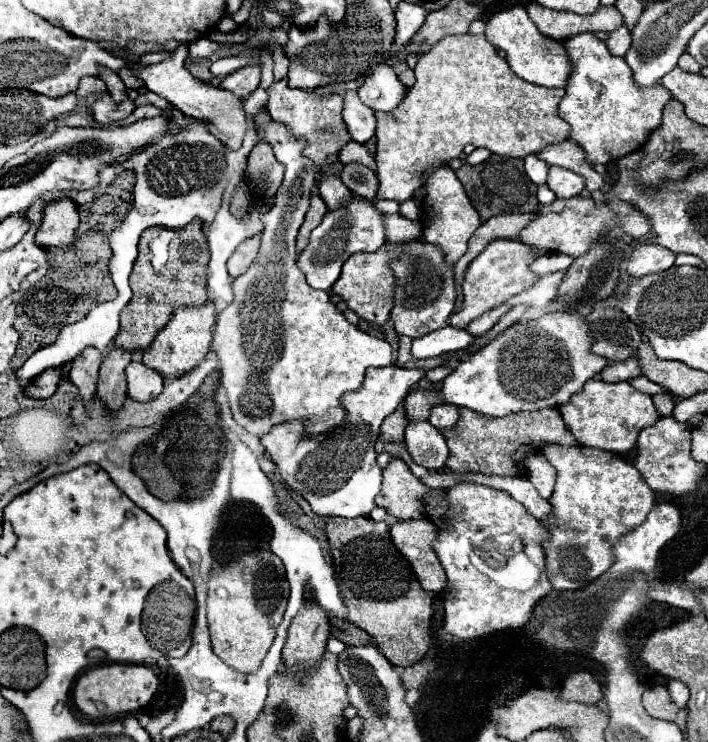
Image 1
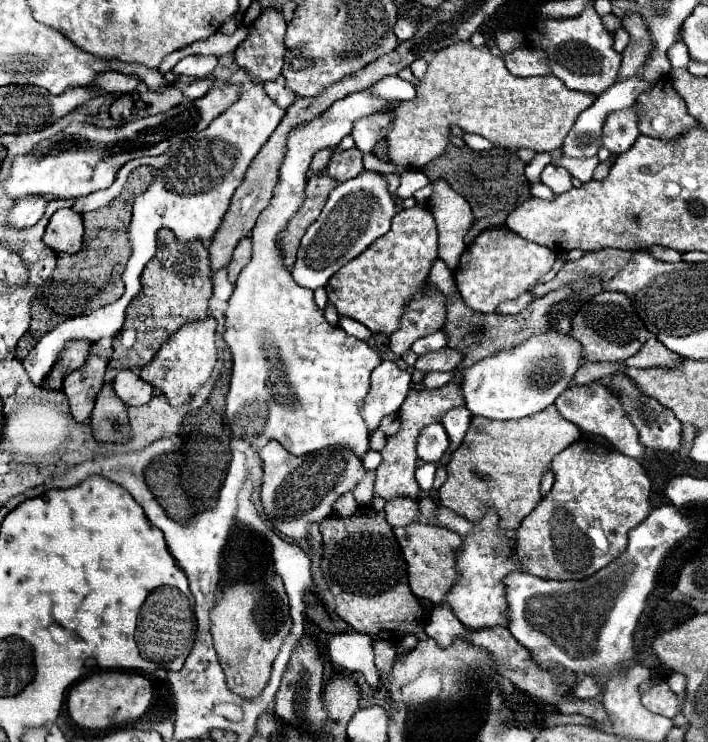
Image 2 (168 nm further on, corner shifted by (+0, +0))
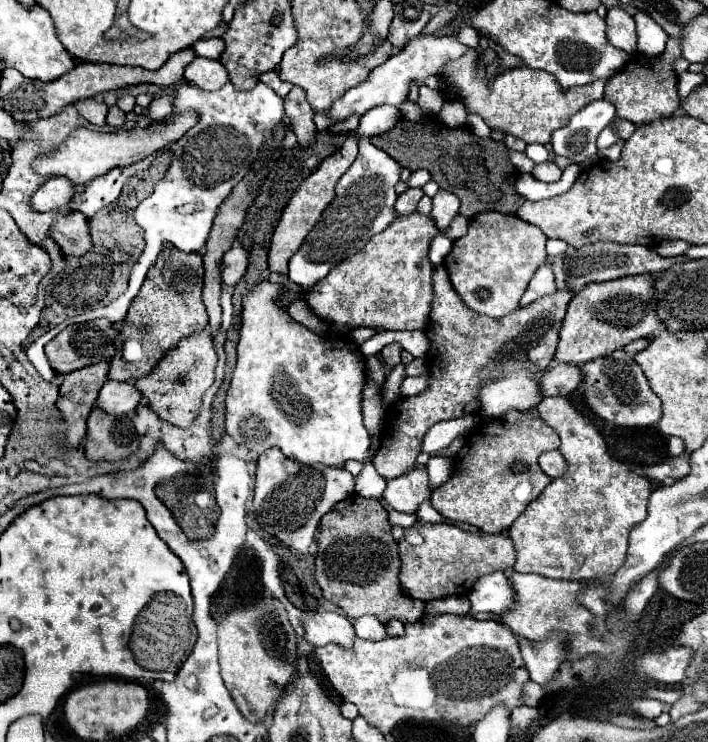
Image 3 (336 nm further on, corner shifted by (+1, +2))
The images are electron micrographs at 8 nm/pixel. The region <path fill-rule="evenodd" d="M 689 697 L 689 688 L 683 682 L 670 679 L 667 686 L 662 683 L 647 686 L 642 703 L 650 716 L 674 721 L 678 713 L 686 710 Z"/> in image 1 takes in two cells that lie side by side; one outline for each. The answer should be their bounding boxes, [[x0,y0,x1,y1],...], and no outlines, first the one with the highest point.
[[666,679,690,711],[642,683,682,721]]

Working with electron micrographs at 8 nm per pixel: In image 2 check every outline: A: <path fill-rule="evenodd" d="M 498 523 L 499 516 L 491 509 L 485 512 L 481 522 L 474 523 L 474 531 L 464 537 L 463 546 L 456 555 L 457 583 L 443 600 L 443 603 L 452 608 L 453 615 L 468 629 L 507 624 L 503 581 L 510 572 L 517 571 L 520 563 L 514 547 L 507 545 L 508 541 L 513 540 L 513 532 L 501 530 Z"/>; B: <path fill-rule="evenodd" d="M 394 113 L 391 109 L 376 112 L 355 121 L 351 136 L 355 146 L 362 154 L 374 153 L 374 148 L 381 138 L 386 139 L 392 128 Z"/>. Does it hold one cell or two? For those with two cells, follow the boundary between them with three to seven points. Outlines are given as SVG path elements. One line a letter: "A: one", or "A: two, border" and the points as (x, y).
A: one
B: one

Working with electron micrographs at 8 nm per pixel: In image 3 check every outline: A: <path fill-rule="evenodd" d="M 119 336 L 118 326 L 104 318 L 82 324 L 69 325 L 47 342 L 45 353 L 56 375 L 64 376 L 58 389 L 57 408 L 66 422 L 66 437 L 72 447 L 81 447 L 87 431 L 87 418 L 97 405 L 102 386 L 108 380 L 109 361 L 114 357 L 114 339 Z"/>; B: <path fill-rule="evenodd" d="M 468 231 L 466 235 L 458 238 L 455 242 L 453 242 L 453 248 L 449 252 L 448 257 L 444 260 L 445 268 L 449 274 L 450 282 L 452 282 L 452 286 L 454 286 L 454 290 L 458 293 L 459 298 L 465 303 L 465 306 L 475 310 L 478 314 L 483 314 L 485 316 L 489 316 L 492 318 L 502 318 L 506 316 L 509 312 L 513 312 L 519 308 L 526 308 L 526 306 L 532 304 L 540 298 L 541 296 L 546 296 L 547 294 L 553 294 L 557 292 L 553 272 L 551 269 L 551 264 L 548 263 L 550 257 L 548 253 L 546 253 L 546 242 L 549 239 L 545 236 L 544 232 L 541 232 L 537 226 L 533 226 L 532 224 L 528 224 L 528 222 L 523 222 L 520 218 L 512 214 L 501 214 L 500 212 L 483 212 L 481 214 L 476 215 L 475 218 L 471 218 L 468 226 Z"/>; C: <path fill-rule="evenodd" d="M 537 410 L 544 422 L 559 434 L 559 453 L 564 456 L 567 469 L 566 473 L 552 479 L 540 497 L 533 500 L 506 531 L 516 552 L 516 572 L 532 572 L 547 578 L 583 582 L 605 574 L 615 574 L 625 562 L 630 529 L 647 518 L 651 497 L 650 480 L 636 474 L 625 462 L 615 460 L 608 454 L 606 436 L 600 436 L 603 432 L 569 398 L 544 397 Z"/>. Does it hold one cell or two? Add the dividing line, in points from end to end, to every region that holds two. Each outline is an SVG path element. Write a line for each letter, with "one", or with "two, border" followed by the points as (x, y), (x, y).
A: two, border (108, 361), (101, 359), (96, 363), (74, 369), (63, 375)
B: two, border (547, 263), (544, 263), (529, 279), (518, 302), (519, 307)
C: one

